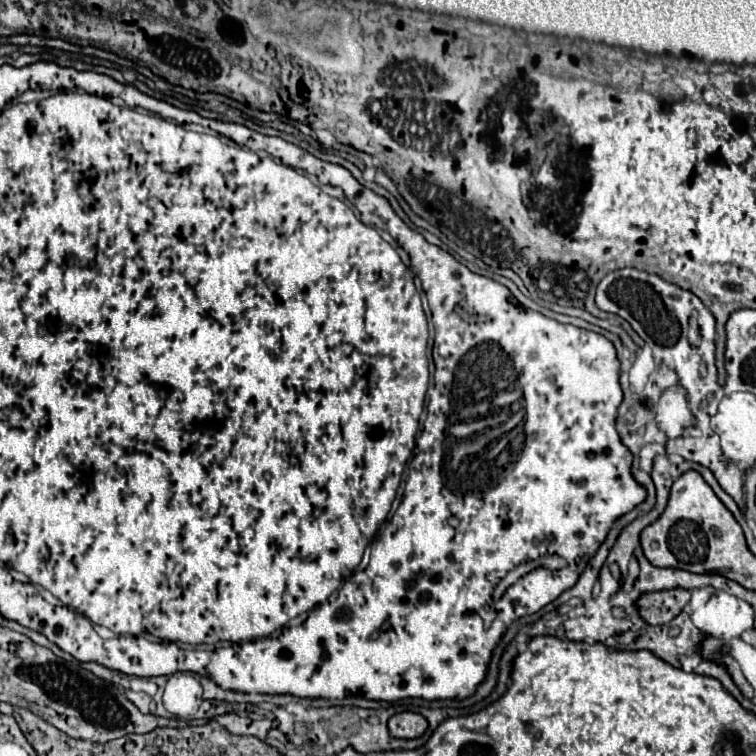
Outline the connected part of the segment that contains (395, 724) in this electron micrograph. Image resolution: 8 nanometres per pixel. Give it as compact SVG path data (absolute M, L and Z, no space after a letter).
M399 712L389 718L389 730L395 738L417 738L427 730L427 720L417 712Z

